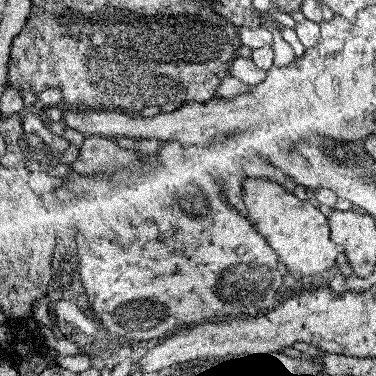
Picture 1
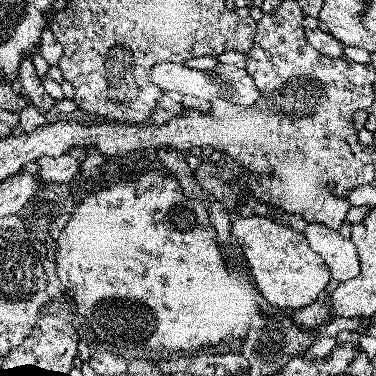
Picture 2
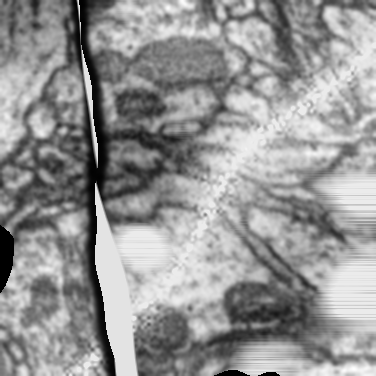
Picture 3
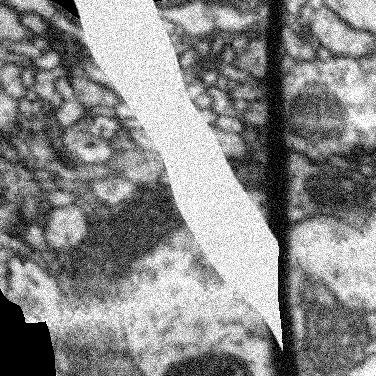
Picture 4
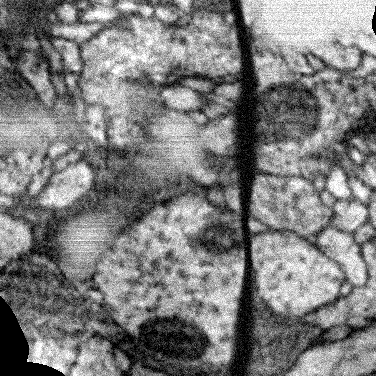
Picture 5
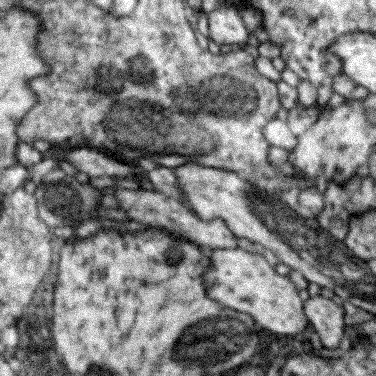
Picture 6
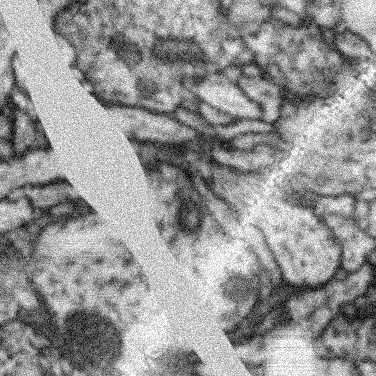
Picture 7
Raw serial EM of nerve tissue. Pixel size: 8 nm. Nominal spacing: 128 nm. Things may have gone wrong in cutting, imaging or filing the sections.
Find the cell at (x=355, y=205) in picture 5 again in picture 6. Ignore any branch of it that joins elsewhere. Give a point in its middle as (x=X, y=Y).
(x=297, y=278)

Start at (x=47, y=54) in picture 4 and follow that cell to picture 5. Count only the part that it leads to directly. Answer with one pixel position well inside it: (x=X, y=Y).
(x=70, y=12)

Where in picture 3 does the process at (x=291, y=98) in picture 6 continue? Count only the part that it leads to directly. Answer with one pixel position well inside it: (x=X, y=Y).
(x=258, y=70)

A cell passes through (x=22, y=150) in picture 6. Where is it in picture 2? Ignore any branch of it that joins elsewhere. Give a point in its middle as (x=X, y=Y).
(x=51, y=50)

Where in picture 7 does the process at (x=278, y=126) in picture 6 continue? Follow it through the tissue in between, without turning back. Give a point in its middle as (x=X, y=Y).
(x=217, y=92)

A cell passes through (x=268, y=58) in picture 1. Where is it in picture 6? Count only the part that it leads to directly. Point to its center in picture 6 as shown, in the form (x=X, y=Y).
(x=299, y=120)

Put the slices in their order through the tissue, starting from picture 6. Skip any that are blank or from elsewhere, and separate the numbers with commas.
6, 1, 3, 7, 2, 5, 4

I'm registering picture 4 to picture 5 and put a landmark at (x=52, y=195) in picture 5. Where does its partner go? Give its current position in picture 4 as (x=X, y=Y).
(x=67, y=239)

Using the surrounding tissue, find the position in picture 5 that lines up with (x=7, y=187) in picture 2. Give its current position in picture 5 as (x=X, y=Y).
(x=26, y=219)

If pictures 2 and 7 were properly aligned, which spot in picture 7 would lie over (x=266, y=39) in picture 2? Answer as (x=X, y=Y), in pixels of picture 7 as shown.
(x=269, y=43)

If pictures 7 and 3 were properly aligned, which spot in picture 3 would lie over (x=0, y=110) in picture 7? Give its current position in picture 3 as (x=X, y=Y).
(x=14, y=134)

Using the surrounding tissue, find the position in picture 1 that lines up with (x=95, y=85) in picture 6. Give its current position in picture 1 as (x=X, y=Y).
(x=64, y=24)

